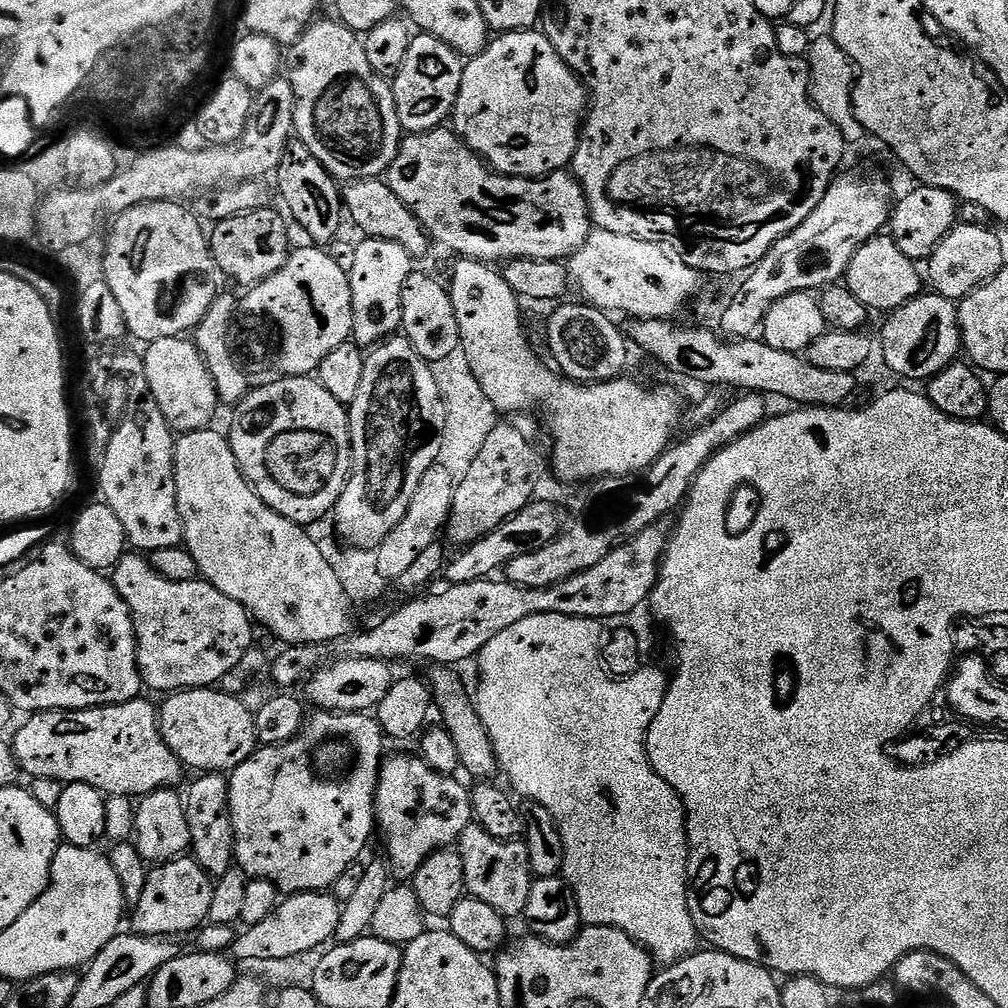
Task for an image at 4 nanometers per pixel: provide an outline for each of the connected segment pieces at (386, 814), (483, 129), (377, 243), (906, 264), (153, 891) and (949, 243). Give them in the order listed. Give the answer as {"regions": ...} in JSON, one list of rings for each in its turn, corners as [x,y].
{"regions":[[[[385,755],[380,766],[380,777],[376,783],[376,824],[378,836],[384,839],[384,852],[391,871],[404,878],[411,878],[418,866],[430,858],[439,848],[453,847],[459,841],[462,830],[473,823],[472,797],[467,787],[456,781],[455,775],[447,776],[430,767],[419,755],[392,756]]],[[[543,31],[501,32],[495,38],[489,39],[485,48],[465,63],[464,73],[462,74],[462,86],[458,90],[458,98],[450,117],[450,124],[456,135],[464,141],[464,145],[472,152],[475,152],[481,160],[485,161],[493,172],[500,172],[503,176],[530,176],[539,178],[541,176],[548,176],[551,172],[567,169],[571,165],[572,155],[576,153],[576,147],[580,141],[580,130],[584,123],[589,103],[590,97],[585,89],[584,81],[562,59],[558,54],[558,50],[554,50],[554,46],[548,41],[548,37],[544,35]]],[[[371,238],[361,241],[347,274],[352,299],[352,340],[368,350],[401,331],[402,282],[414,271],[414,258],[399,242]]],[[[881,234],[872,240],[867,240],[859,250],[854,254],[854,258],[850,258],[850,266],[846,273],[846,287],[850,290],[850,294],[854,294],[854,298],[858,298],[858,302],[865,304],[873,313],[881,312],[887,314],[900,308],[906,302],[910,302],[914,297],[921,295],[920,280],[922,284],[922,272],[918,269],[917,261],[906,258],[906,254],[902,254],[902,250],[898,250],[898,246],[893,242],[891,235]]],[[[185,854],[174,860],[165,860],[151,869],[146,878],[142,898],[131,909],[131,931],[138,936],[158,936],[161,938],[181,938],[195,933],[208,920],[210,898],[214,880],[208,871]]],[[[957,222],[940,240],[936,249],[926,261],[926,280],[932,283],[931,291],[947,300],[961,301],[976,288],[981,288],[990,278],[998,275],[1006,266],[1004,244],[996,232],[991,232],[984,224],[964,224]]]]}

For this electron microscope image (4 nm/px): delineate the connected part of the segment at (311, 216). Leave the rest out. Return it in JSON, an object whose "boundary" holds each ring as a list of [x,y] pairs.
{"boundary":[[[300,141],[289,143],[288,160],[279,165],[274,181],[286,204],[285,209],[291,219],[302,226],[303,230],[313,239],[313,243],[326,246],[340,230],[344,219],[343,197],[335,177],[329,175],[320,163],[311,159],[308,147]]]}

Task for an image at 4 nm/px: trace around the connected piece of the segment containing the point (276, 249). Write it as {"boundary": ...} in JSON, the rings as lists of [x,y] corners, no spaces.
{"boundary":[[[261,206],[255,208],[252,212],[240,212],[237,216],[227,216],[224,220],[215,221],[214,227],[210,232],[210,247],[212,249],[212,257],[216,263],[219,275],[221,277],[229,276],[236,284],[244,284],[243,286],[251,286],[260,284],[270,274],[274,274],[282,268],[288,261],[288,253],[290,245],[288,245],[288,224],[283,211],[275,212],[269,206]]]}

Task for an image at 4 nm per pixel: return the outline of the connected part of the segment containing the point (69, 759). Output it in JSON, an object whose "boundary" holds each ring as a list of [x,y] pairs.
{"boundary":[[[137,698],[127,700],[121,704],[105,704],[102,708],[83,708],[82,710],[74,710],[73,712],[38,712],[27,717],[28,720],[16,732],[16,740],[14,739],[14,751],[16,753],[16,763],[20,765],[21,773],[28,778],[54,778],[59,780],[61,784],[85,784],[86,786],[94,786],[99,792],[103,792],[105,797],[109,796],[131,796],[139,798],[148,796],[151,792],[156,792],[160,788],[172,788],[180,780],[180,772],[182,773],[182,765],[180,760],[170,750],[170,746],[166,746],[164,736],[160,732],[160,718],[158,715],[157,705],[151,704],[145,698]]]}

